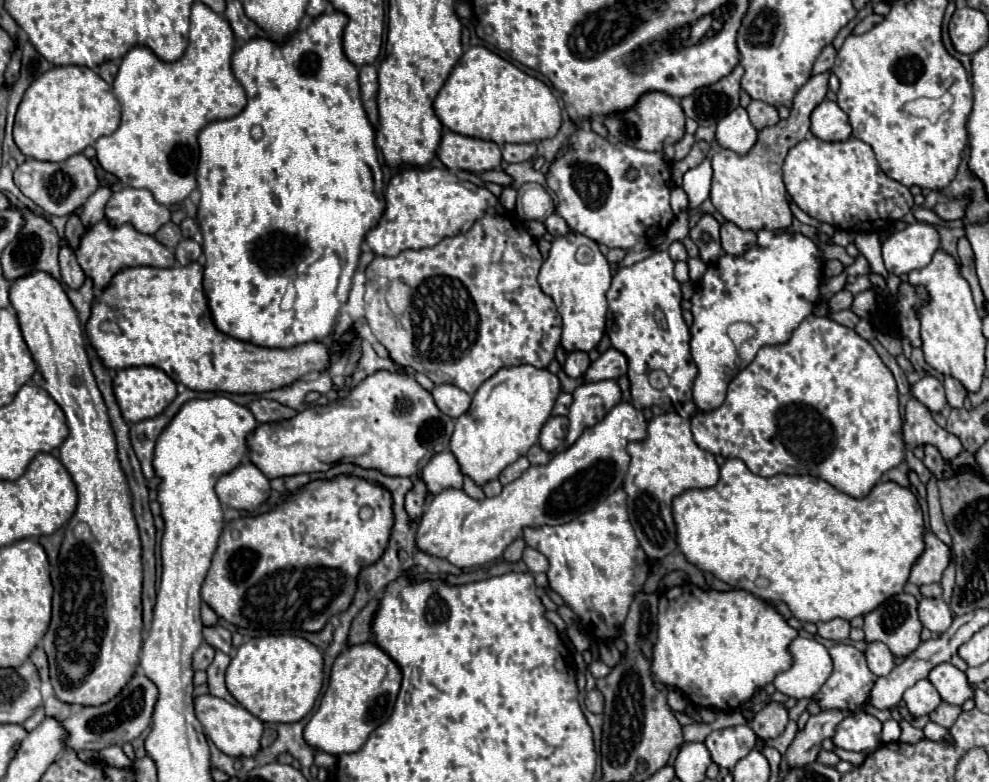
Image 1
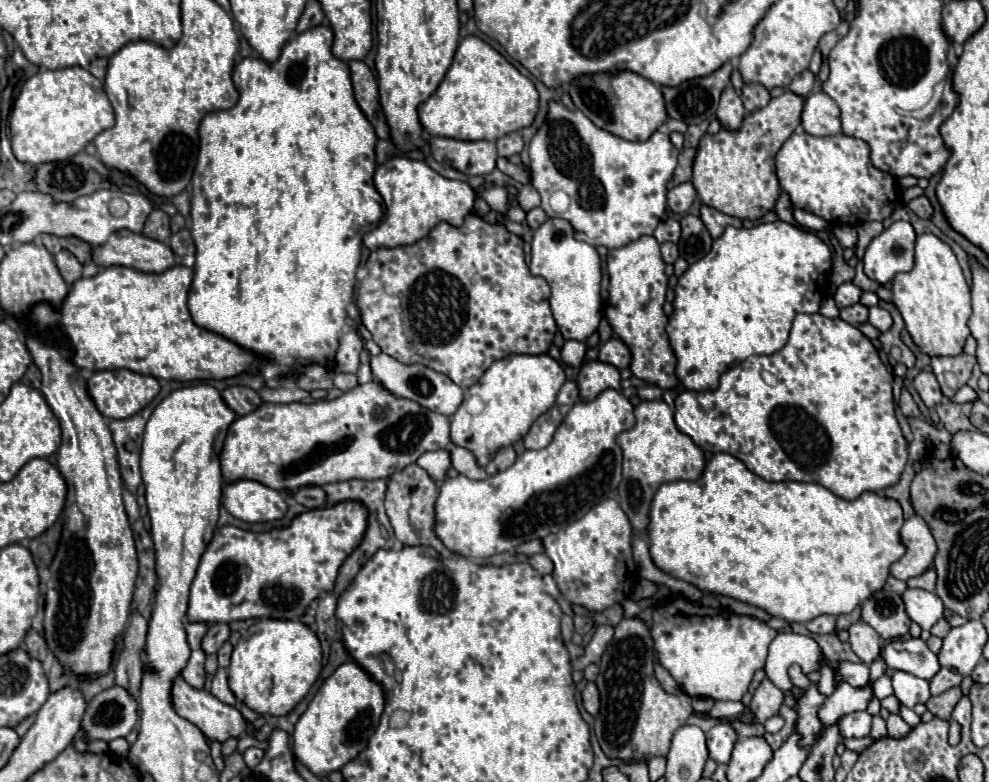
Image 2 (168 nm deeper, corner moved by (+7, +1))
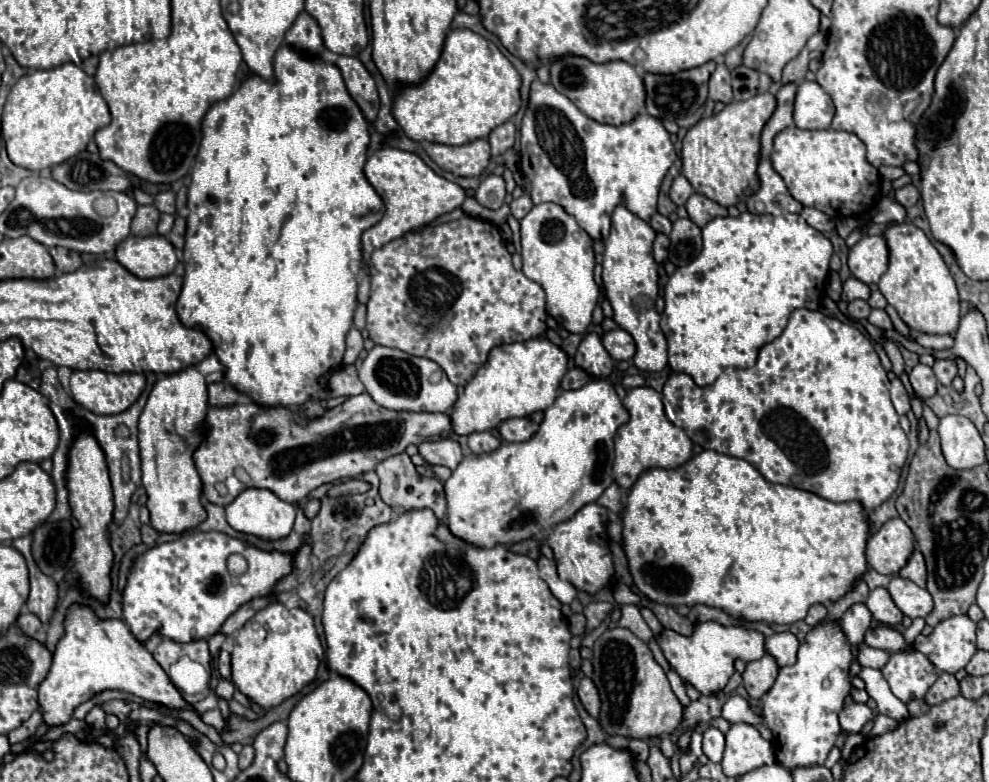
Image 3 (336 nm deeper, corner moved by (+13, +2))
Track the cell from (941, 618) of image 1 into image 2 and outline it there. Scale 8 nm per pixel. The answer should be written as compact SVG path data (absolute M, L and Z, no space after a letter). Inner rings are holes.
M906 589L902 593L906 613L922 629L930 629L944 613L944 605L936 593L924 589Z

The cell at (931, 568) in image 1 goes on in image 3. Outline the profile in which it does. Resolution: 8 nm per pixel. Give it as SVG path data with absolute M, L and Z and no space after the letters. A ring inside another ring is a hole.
M892 518L868 540L866 558L880 574L894 576L902 566L906 566L914 550L916 542L910 526L906 526L902 518Z

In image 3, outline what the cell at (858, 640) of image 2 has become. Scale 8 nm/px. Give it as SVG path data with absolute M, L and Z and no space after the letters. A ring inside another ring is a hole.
M854 604L852 608L846 610L846 614L840 620L844 636L852 646L864 644L864 634L870 628L870 622L872 622L872 614L866 608L866 604Z

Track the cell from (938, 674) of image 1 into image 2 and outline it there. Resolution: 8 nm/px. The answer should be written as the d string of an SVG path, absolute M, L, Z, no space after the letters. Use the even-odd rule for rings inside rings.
M914 637L888 641L884 647L884 661L890 669L908 671L922 679L932 679L940 669L938 659L928 649L928 645L922 639Z

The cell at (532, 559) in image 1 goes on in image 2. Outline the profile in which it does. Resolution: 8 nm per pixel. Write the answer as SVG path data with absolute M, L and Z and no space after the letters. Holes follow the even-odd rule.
M542 553L542 555L532 555L532 557L530 557L530 563L532 563L532 567L536 567L536 571L540 571L542 575L552 573L552 569L554 569L552 561L550 561L544 553Z

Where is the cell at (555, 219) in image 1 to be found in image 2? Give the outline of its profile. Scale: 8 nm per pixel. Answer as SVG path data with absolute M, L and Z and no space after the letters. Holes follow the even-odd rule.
M534 207L534 209L530 209L530 211L526 213L526 223L528 223L532 229L540 227L540 223L544 223L544 219L548 219L548 215L544 213L542 207Z

